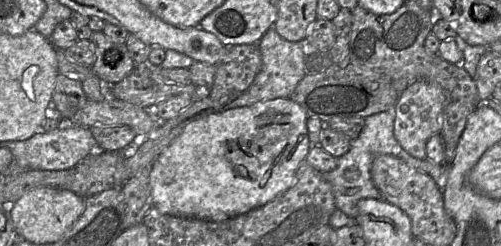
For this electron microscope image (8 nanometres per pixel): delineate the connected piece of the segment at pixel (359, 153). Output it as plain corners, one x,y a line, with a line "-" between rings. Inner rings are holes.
393,111
380,112
366,117
363,130
356,139
352,140
349,151
338,158
337,167
333,171
323,173
323,177
332,187
336,209
349,217
356,218
358,216
358,202
361,199
382,199
381,193
375,187
371,177
372,162
378,155
397,157
432,177
442,192
445,188
446,169
442,164
434,164
428,159
418,159
407,153
394,136
394,120

